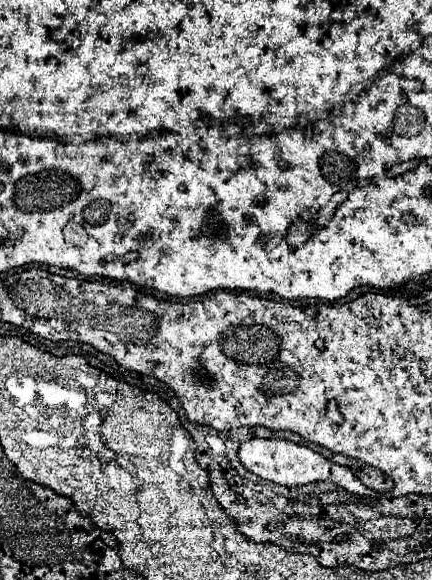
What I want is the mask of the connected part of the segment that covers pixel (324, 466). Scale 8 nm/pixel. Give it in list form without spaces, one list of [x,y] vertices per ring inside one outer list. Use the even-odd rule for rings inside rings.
[[[251,439],[251,441],[247,441],[239,447],[239,461],[247,471],[255,473],[257,477],[261,477],[265,481],[273,481],[277,485],[285,485],[285,487],[297,485],[297,473],[303,473],[305,481],[309,479],[313,483],[313,481],[327,481],[327,479],[331,479],[331,475],[337,477],[339,469],[343,467],[343,465],[337,465],[337,463],[321,457],[319,453],[315,453],[313,449],[309,449],[305,445],[297,445],[297,443],[283,441],[283,439]]]

